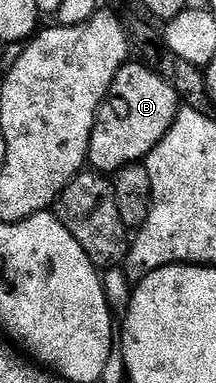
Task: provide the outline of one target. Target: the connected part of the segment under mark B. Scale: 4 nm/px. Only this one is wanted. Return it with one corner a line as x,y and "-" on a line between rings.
125,63
114,75
110,91
96,113
94,131
90,135
88,165
101,175
114,175
127,165
143,162
170,131
182,99
158,75
143,63

